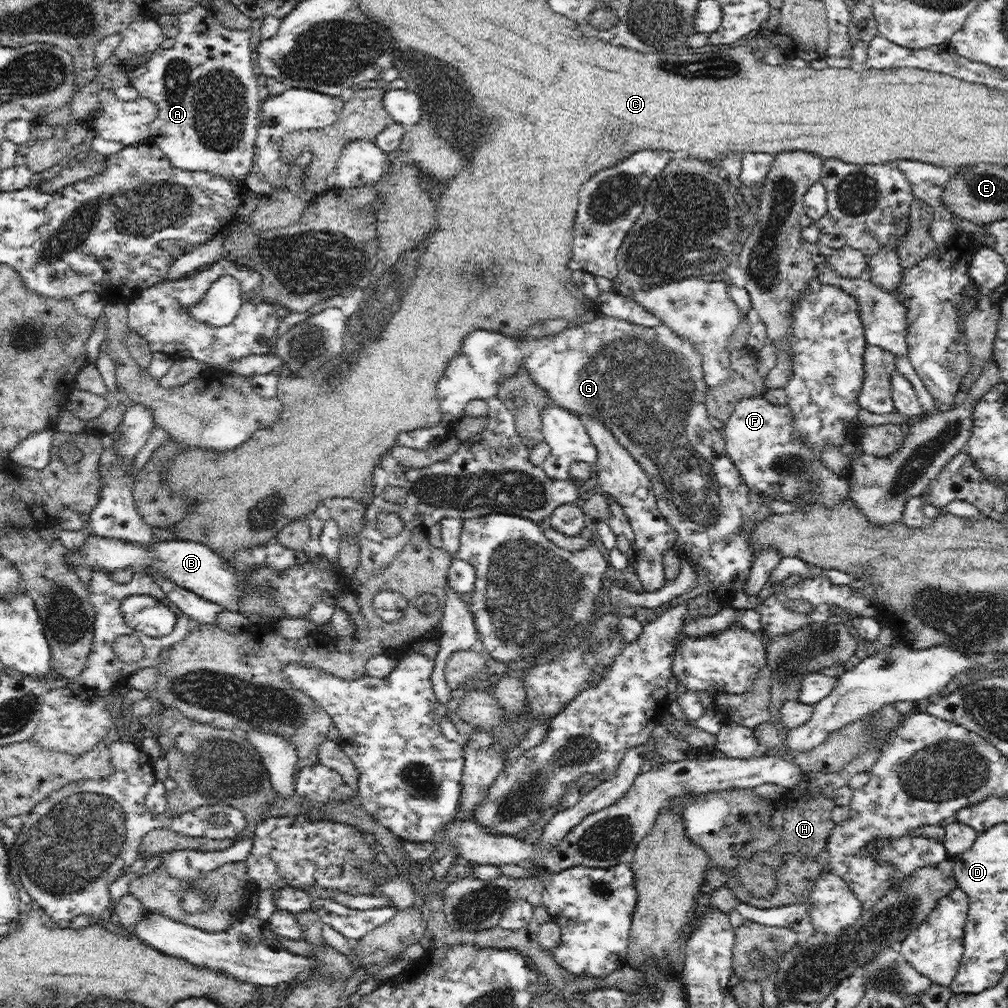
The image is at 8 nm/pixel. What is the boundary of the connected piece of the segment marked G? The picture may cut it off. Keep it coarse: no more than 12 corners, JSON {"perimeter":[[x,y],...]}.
{"perimeter":[[600,314],[546,339],[466,336],[434,427],[524,368],[649,476],[673,548],[734,604],[772,516],[708,418],[702,354]]}

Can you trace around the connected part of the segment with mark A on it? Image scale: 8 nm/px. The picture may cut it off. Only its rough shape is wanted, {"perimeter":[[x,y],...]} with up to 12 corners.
{"perimeter":[[201,5],[128,70],[170,164],[242,181],[264,98],[250,30]]}

